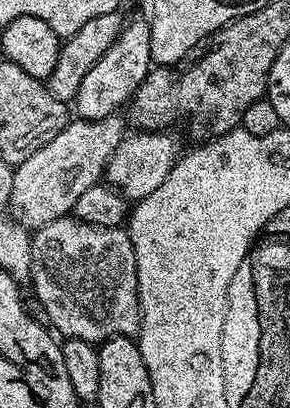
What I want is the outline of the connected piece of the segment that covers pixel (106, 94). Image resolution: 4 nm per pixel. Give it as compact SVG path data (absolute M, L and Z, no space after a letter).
M145 18L134 19L131 23L129 20L116 37L112 49L108 49L108 53L104 53L104 57L88 69L84 81L80 81L80 89L72 101L77 118L103 119L119 114L133 99L136 89L140 89L144 77L148 77L151 70L149 22Z

